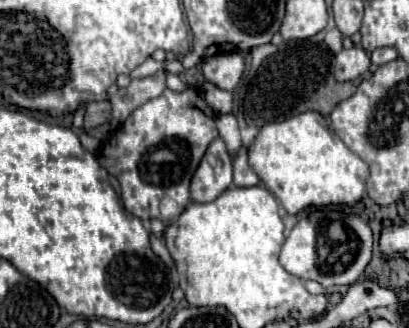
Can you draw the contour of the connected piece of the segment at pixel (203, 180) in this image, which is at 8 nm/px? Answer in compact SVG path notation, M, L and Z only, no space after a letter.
M217 137L213 145L205 151L205 157L201 159L201 165L197 167L197 173L191 181L191 201L213 201L213 197L219 197L233 181L233 165L231 157L227 153L225 143Z

